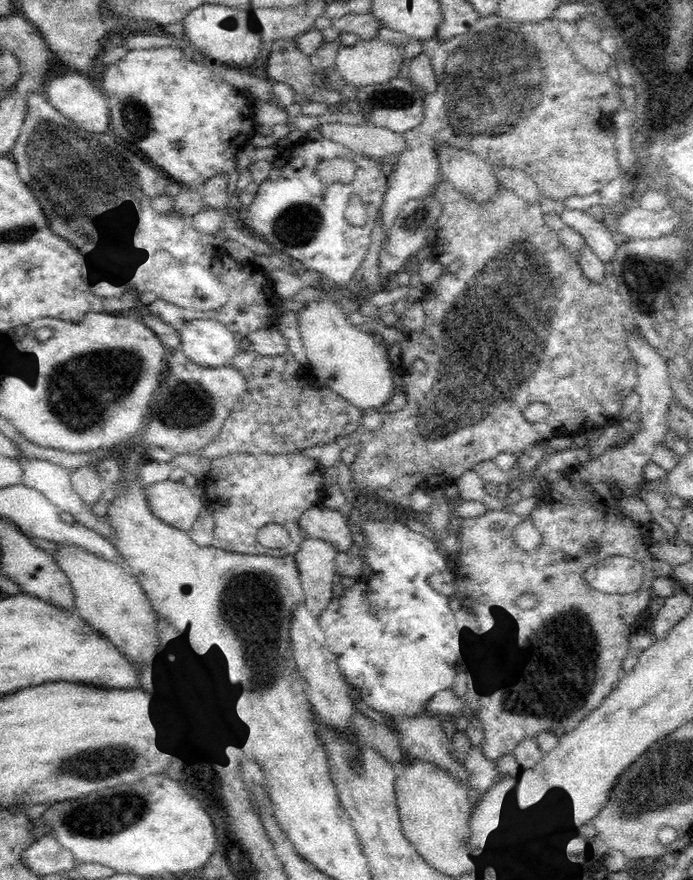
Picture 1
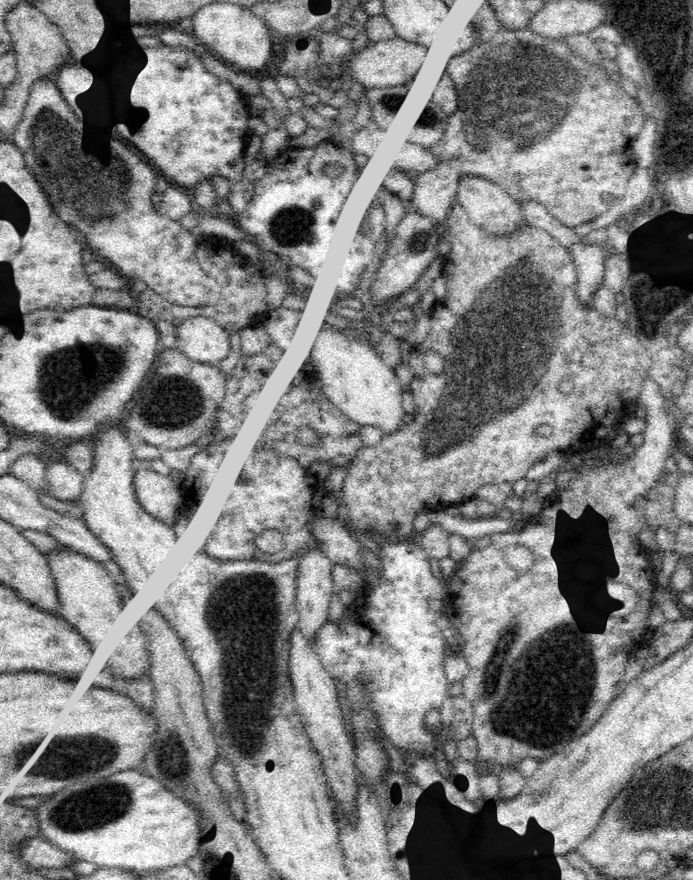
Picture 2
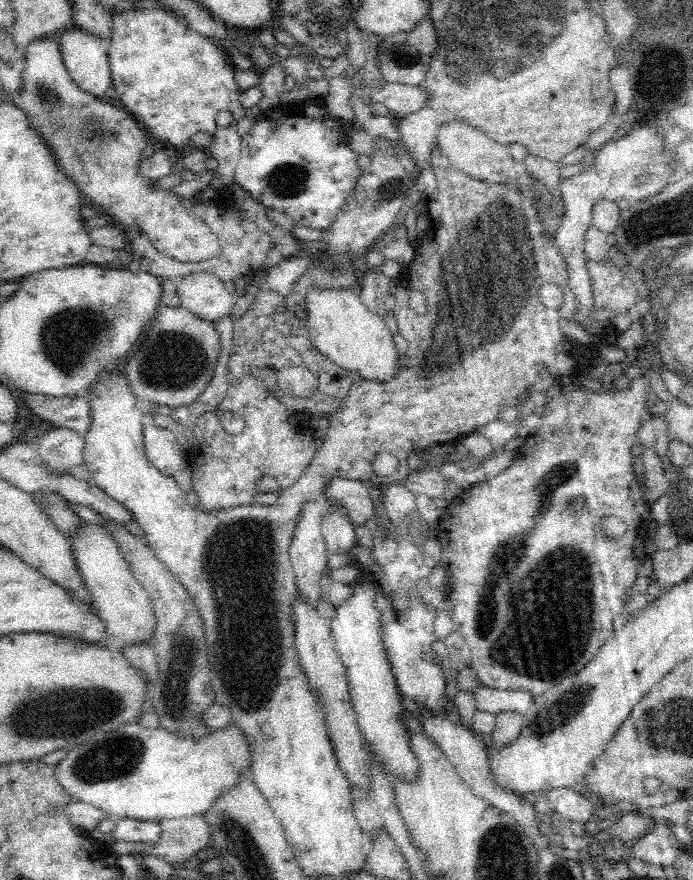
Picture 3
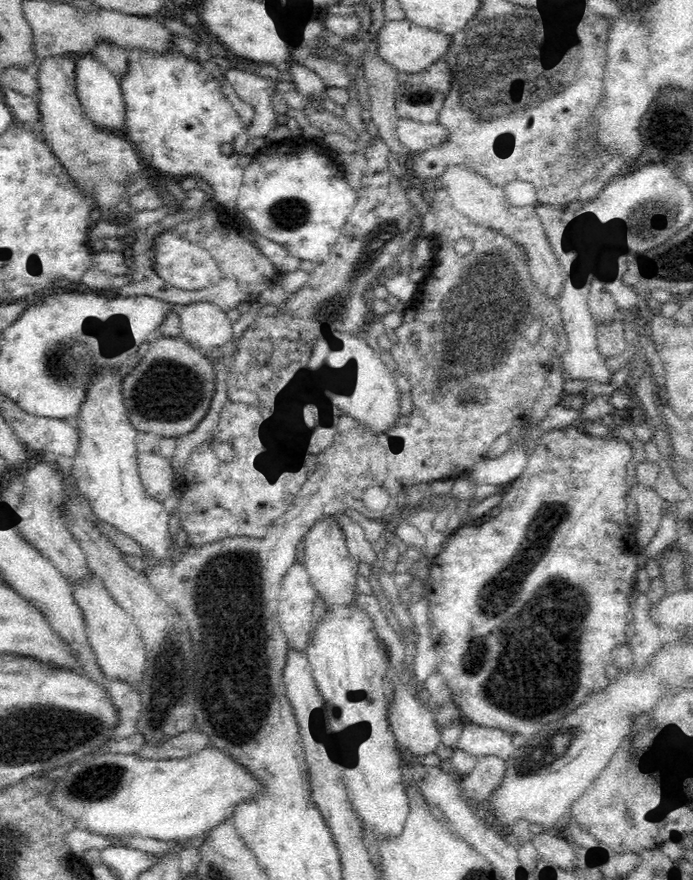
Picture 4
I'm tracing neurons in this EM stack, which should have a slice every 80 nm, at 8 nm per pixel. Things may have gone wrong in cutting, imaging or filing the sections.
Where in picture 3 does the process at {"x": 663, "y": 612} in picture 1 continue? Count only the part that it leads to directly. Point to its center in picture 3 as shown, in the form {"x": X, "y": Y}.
{"x": 673, "y": 567}

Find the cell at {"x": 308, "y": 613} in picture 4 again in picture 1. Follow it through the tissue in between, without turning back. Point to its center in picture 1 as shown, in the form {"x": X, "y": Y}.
{"x": 315, "y": 562}

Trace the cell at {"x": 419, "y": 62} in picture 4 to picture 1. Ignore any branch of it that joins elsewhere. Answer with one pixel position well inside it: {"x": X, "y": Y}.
{"x": 370, "y": 62}

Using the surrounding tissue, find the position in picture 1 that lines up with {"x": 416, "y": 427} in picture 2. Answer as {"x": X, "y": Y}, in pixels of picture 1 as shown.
{"x": 414, "y": 411}

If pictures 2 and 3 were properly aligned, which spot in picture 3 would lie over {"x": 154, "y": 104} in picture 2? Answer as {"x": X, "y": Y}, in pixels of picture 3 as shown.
{"x": 146, "y": 63}

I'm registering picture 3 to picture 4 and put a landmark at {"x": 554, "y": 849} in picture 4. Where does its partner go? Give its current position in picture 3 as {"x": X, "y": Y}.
{"x": 575, "y": 806}

